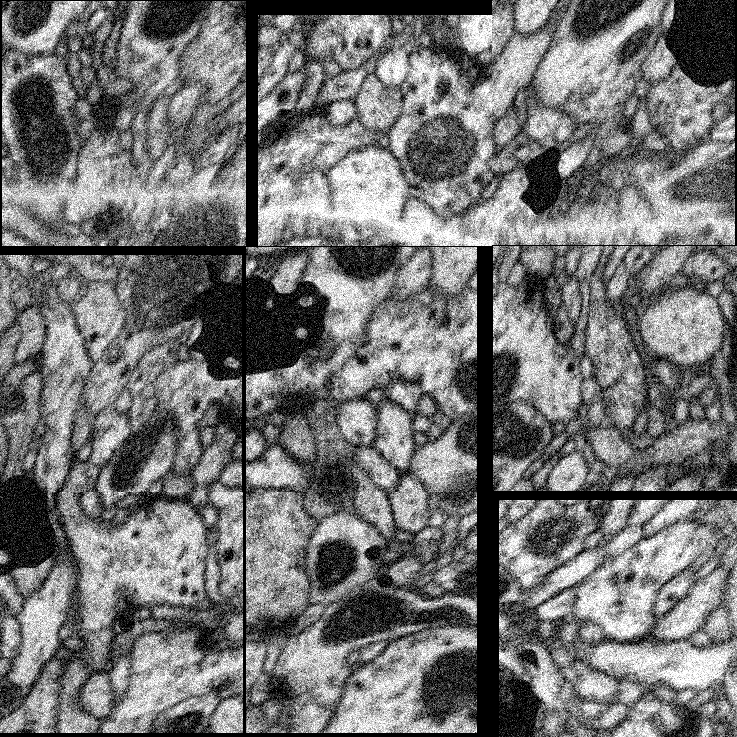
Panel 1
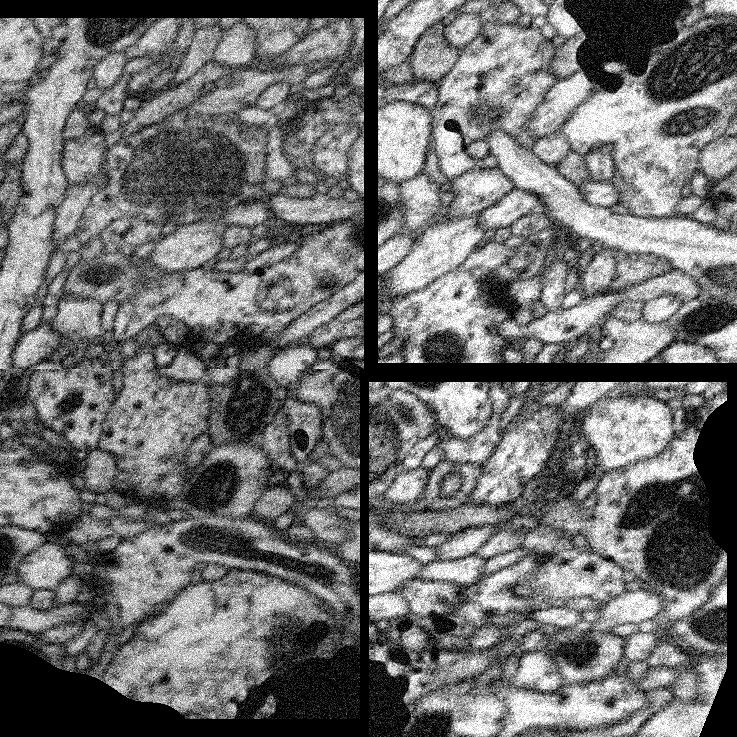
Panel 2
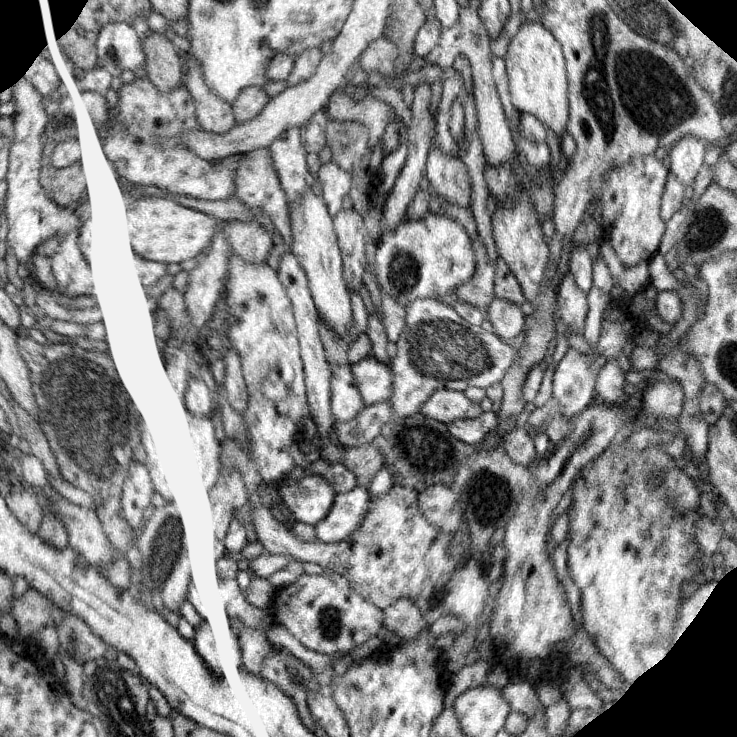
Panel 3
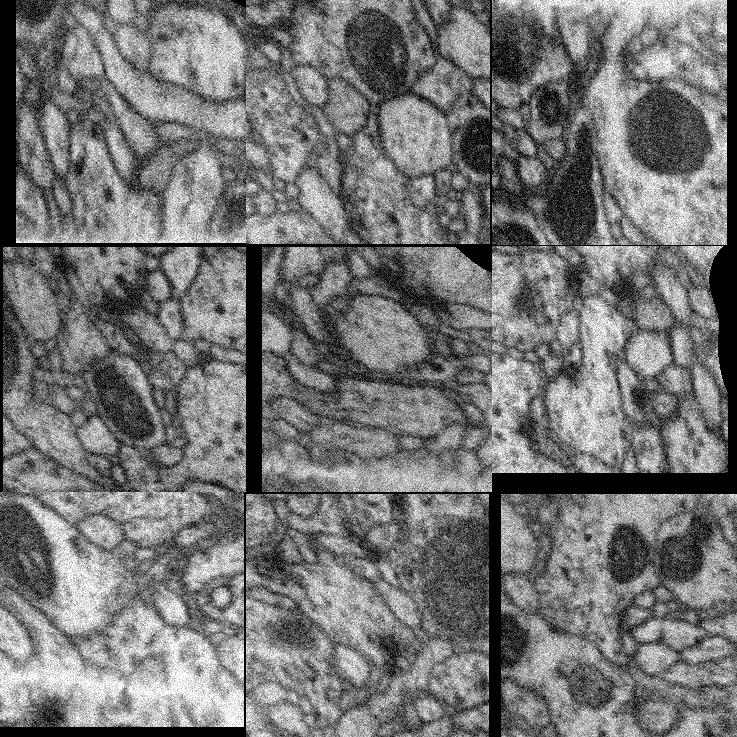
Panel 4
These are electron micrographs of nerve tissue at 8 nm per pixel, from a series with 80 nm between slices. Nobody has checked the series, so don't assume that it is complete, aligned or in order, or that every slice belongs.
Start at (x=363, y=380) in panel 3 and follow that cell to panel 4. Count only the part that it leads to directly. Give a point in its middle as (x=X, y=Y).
(x=681, y=635)

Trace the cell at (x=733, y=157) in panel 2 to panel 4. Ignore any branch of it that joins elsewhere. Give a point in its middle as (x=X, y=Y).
(x=104, y=530)

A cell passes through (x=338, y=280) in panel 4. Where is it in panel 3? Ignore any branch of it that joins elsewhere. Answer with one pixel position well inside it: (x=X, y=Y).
(x=494, y=11)

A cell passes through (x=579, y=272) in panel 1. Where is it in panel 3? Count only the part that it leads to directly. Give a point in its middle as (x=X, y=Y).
(x=379, y=53)

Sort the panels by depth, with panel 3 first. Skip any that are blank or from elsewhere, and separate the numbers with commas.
3, 2, 1, 4

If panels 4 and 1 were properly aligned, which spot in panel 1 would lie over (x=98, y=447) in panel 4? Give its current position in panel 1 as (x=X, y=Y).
(x=95, y=439)

